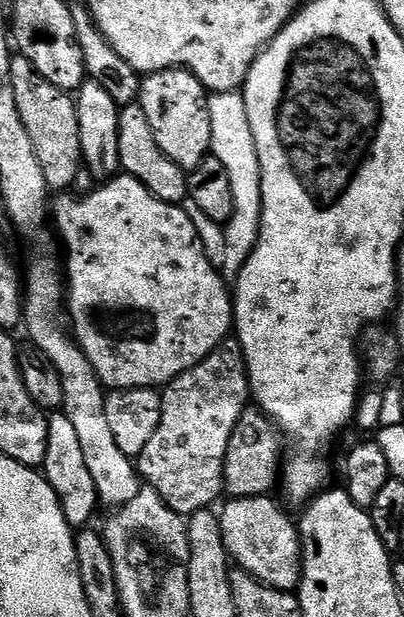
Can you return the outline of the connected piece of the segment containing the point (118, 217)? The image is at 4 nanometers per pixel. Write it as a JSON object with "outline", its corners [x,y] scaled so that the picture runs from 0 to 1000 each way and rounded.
{"outline":[[[297,282],[280,292],[248,297],[233,311],[203,321],[166,314],[139,323],[131,331],[131,360],[146,366],[151,395],[166,400],[166,421],[161,415],[161,444],[166,449],[171,491],[171,528],[181,536],[196,566],[220,580],[230,600],[245,608],[245,618],[267,630],[300,629],[381,629],[411,626],[436,616],[450,603],[465,603],[488,593],[517,575],[527,566],[564,549],[577,532],[577,480],[567,472],[567,460],[547,446],[545,436],[530,434],[498,399],[498,386],[478,366],[478,360],[453,345],[450,335],[399,327],[349,295],[324,285]]]}

